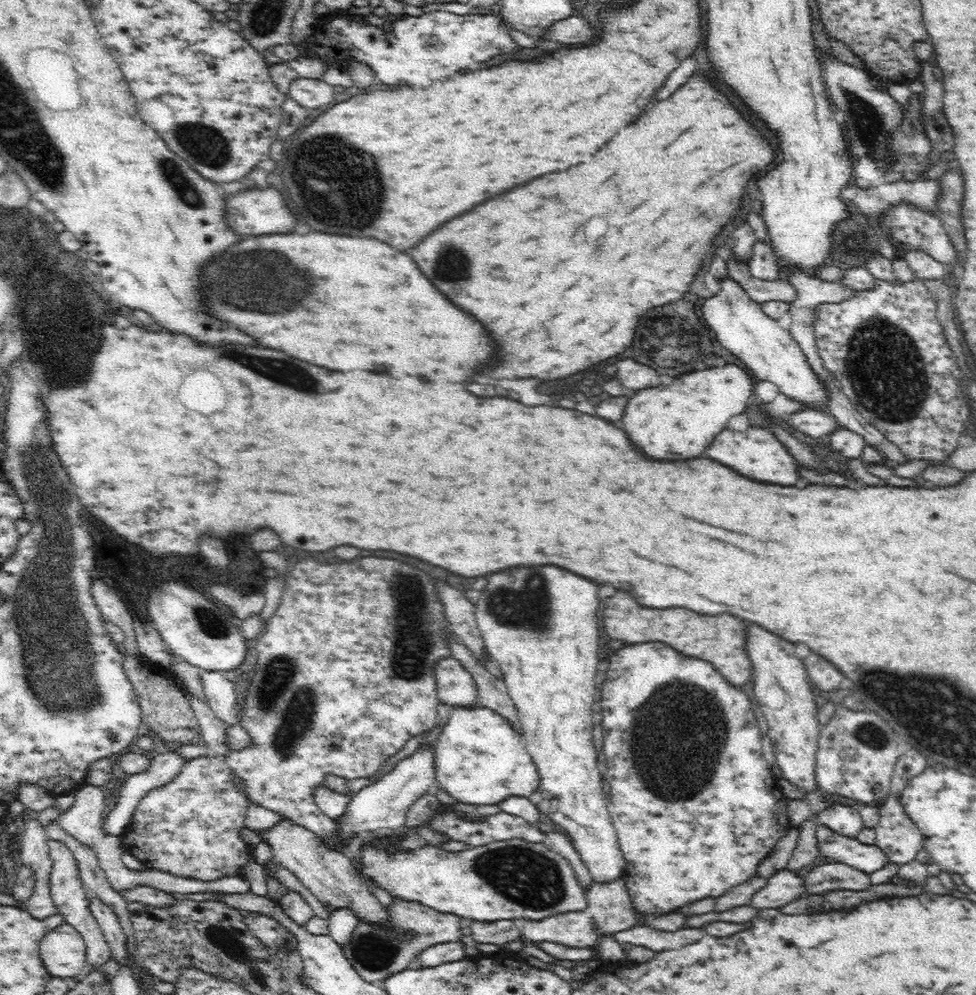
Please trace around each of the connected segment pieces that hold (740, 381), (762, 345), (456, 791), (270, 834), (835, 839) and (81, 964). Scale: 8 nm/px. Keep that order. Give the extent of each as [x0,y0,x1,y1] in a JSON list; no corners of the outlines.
[[620,363,756,458],[702,280,830,414],[436,707,539,804],[256,816,388,926],[816,825,889,875],[39,924,89,979]]

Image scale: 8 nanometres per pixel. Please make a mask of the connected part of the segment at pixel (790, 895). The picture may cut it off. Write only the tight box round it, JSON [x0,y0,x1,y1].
[750,869,803,911]

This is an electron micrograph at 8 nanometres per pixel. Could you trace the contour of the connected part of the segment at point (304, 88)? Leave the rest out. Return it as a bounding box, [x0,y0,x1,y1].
[288,79,336,110]

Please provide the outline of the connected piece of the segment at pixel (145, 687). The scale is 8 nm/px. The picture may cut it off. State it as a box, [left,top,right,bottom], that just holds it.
[124,654,204,746]

